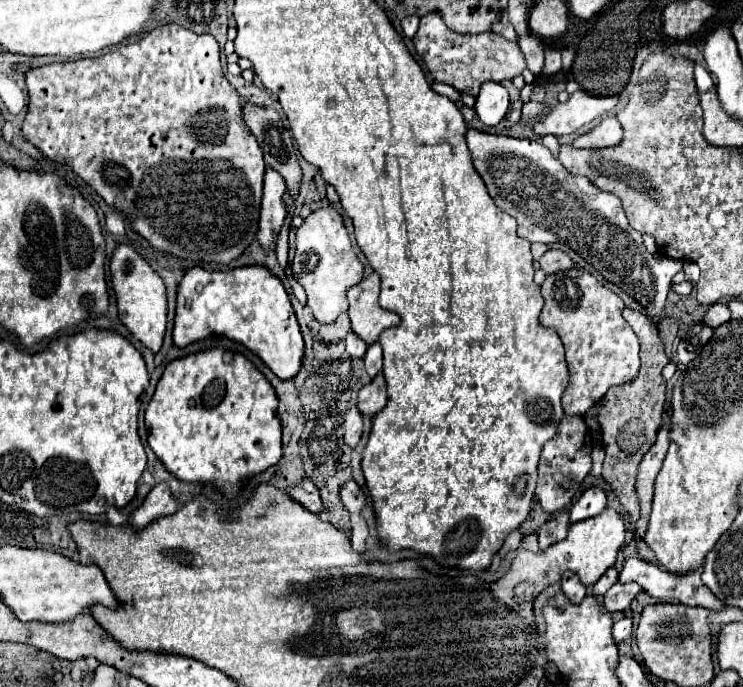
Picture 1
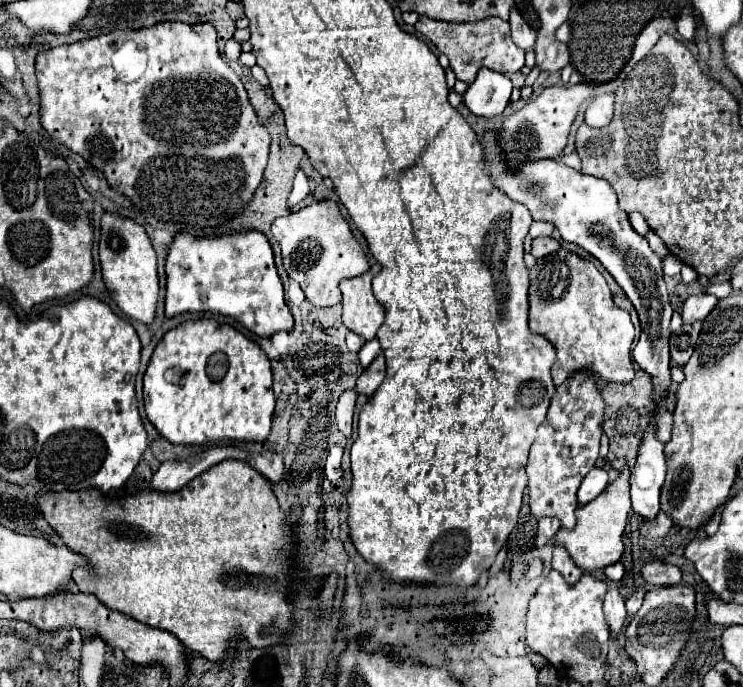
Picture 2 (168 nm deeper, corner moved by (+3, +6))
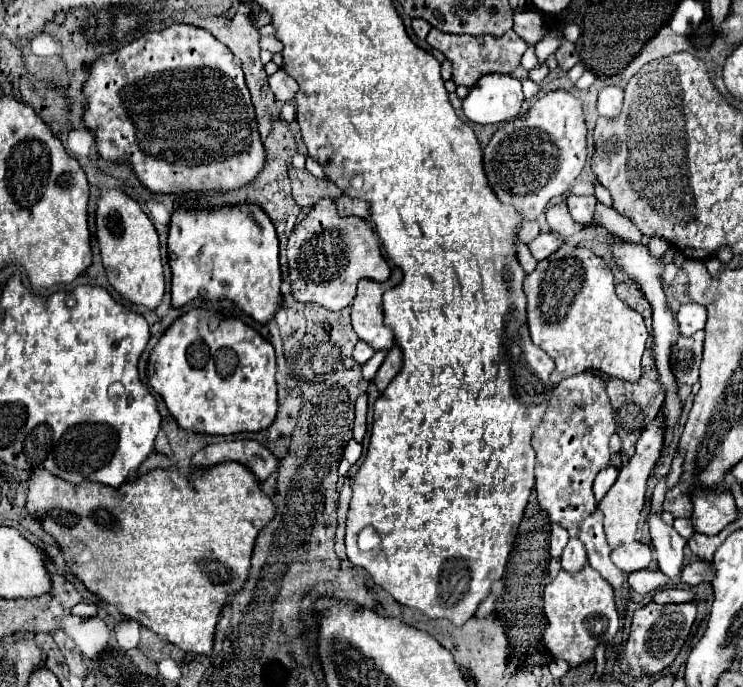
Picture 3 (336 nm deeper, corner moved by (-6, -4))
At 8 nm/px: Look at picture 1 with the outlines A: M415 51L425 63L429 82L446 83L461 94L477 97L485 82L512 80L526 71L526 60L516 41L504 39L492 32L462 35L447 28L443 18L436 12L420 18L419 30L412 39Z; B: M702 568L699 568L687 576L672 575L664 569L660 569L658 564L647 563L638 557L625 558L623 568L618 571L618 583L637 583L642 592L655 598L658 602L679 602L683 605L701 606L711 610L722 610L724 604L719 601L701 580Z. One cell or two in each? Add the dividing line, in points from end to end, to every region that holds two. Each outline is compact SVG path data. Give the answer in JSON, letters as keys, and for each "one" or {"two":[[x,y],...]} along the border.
{"A":"one","B":"one"}

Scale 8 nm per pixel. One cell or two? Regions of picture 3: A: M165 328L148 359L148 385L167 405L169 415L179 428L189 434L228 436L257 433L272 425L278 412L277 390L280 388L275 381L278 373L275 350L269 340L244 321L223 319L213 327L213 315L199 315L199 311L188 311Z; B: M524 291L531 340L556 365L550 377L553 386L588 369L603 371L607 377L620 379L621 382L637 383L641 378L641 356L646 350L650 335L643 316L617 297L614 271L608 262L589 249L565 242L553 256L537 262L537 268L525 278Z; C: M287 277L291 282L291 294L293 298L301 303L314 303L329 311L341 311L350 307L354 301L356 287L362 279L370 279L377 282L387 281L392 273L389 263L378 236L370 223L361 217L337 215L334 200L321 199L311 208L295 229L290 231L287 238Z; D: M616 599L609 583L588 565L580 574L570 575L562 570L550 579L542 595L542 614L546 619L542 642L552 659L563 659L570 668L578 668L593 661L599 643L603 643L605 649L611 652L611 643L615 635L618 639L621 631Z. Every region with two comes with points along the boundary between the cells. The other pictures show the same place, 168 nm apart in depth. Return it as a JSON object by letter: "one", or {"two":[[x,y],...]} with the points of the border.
{"A":"one","B":"one","C":"one","D":"one"}

